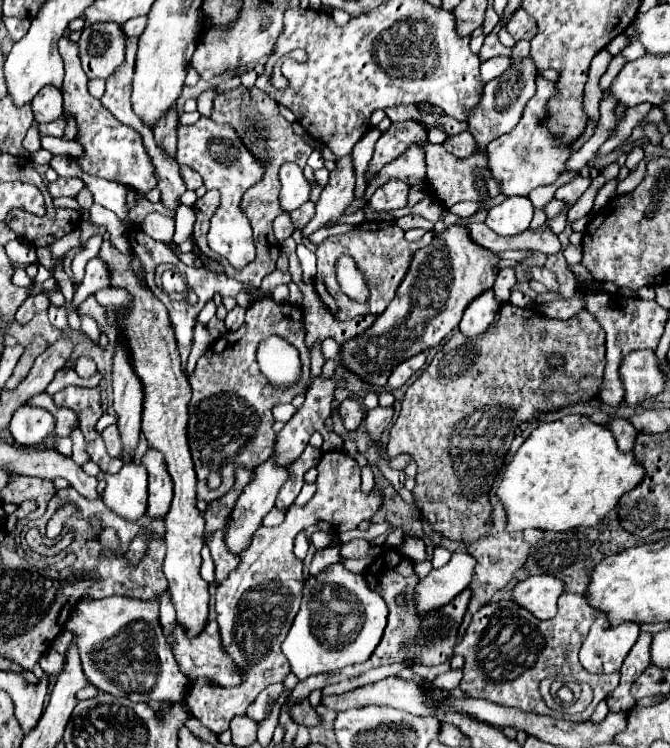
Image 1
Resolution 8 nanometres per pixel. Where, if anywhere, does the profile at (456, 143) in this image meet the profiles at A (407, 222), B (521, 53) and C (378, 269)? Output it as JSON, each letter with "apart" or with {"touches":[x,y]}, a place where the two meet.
{"A":"apart","B":{"touches":[474,139]},"C":"apart"}

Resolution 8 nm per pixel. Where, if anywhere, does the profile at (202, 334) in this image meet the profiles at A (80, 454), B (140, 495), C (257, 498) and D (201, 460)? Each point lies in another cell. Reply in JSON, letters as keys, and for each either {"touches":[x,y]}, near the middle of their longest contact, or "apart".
{"A":"apart","B":"apart","C":"apart","D":{"touches":[200,356]}}

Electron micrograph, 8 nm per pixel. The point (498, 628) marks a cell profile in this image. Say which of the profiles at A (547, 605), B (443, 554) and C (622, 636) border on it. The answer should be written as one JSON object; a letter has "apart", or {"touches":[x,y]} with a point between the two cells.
{"A":{"touches":[533,614]},"B":"apart","C":{"touches":[579,659]}}

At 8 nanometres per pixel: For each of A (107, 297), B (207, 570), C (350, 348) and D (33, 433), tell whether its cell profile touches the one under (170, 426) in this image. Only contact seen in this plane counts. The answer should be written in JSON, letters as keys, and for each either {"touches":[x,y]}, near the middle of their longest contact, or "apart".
{"A":{"touches":[126,293]},"B":{"touches":[201,565]},"C":"apart","D":"apart"}

